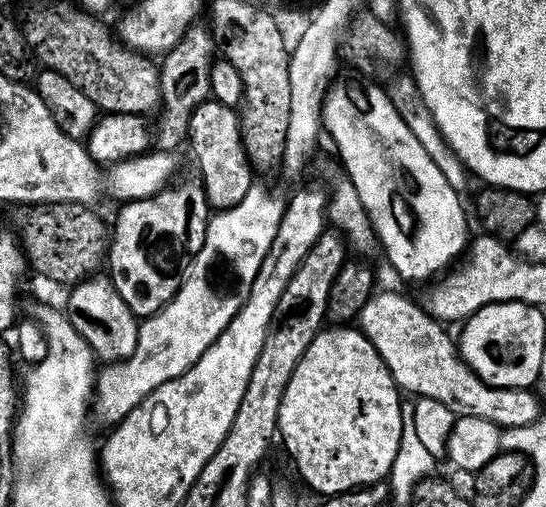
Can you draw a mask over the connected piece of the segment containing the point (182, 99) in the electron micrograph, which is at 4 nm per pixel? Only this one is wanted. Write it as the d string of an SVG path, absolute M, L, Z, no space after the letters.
M194 24L160 59L161 72L161 106L169 109L161 118L161 127L156 127L155 142L162 151L169 152L174 149L173 141L177 138L177 126L181 132L188 131L189 121L199 103L210 97L211 68L215 50L215 38L208 25Z

